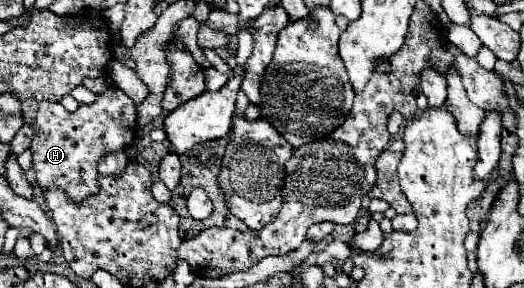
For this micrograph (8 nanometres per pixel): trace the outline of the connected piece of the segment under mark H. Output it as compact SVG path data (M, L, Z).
M108 87L104 93L96 95L96 101L90 105L80 105L78 111L68 113L60 103L52 103L52 101L42 101L36 113L36 137L30 145L32 151L32 163L34 163L34 171L36 171L36 183L38 187L44 191L46 187L62 187L62 191L66 191L66 195L70 195L70 199L74 199L76 203L82 203L82 199L96 195L98 193L98 171L96 165L102 159L102 155L110 155L116 151L126 151L126 147L132 145L132 141L136 139L136 103L118 87Z

